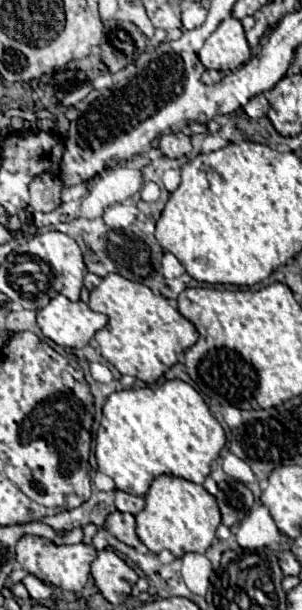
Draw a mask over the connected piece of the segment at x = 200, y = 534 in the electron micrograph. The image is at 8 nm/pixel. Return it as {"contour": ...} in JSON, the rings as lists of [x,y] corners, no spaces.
{"contour":[[[158,476],[146,494],[144,510],[136,516],[136,534],[150,552],[170,550],[180,558],[186,552],[206,552],[216,538],[218,524],[220,510],[216,498],[204,486],[176,476]]]}

